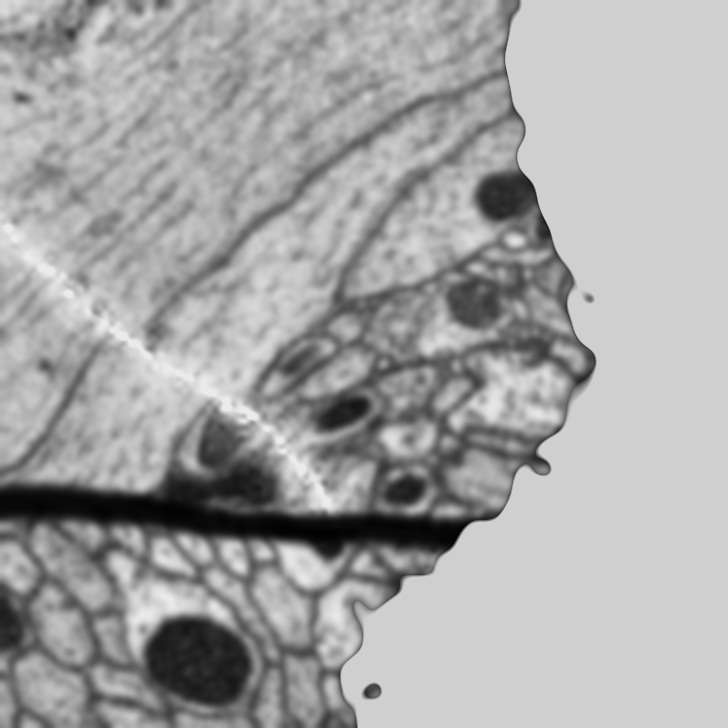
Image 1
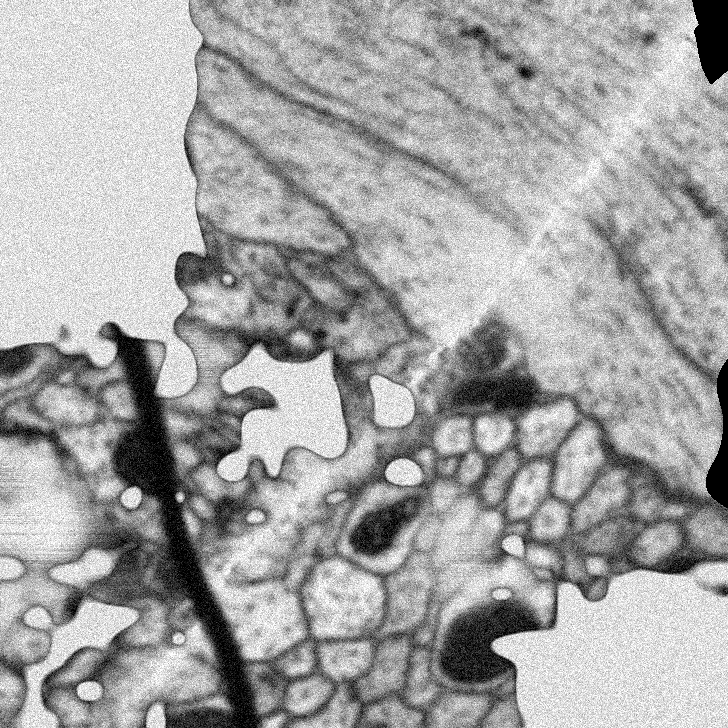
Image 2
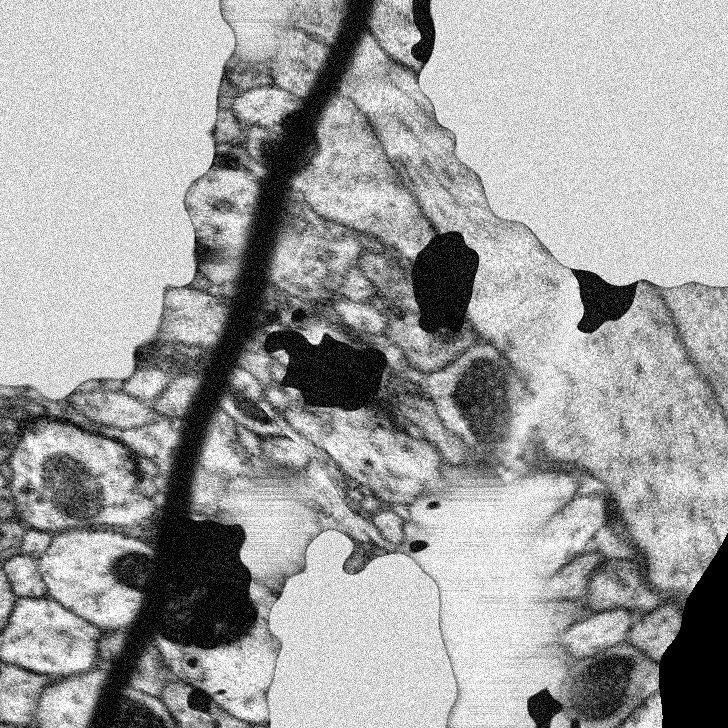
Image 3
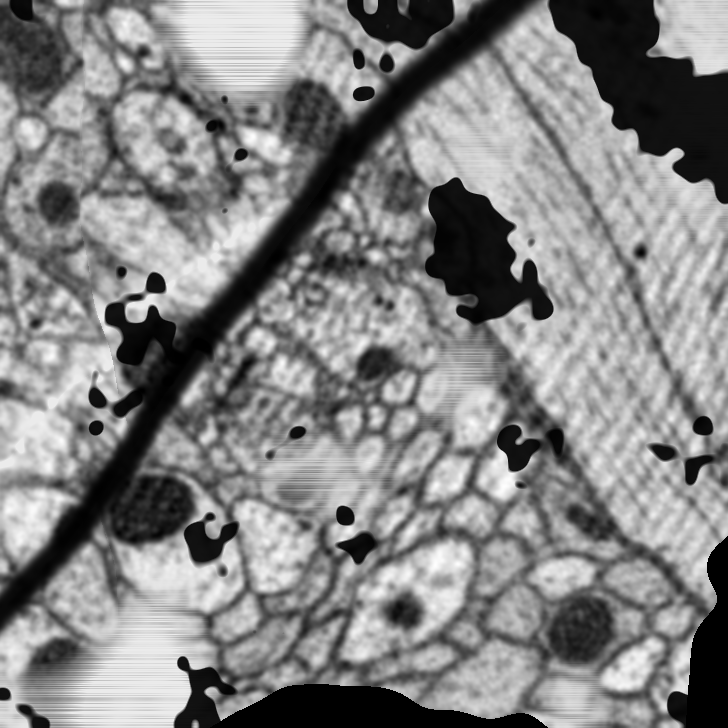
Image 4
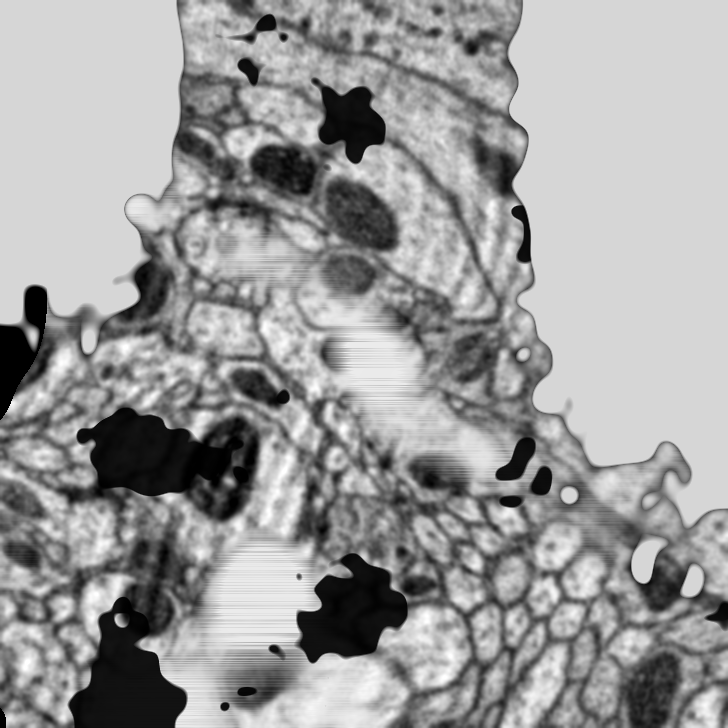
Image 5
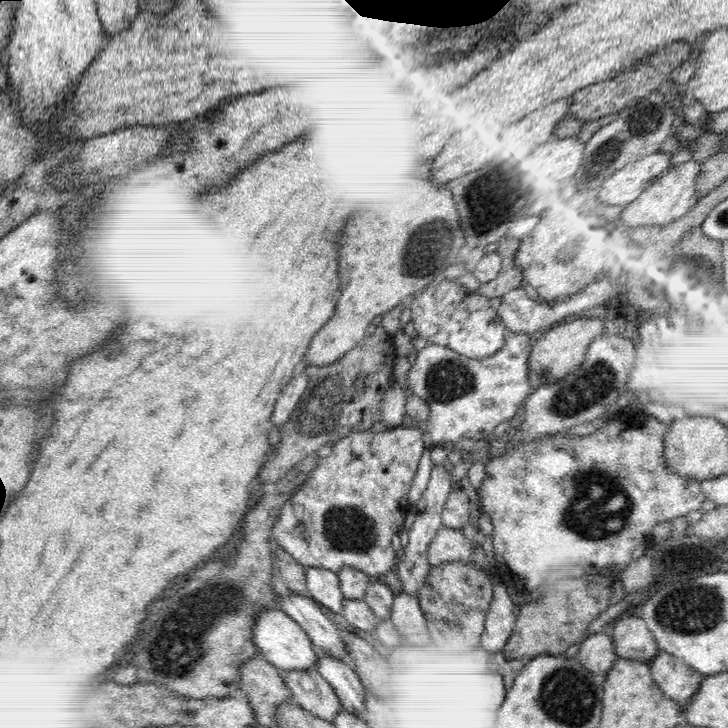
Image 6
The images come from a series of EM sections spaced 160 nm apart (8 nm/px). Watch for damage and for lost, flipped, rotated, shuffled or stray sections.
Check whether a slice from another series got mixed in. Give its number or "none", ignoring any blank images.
none

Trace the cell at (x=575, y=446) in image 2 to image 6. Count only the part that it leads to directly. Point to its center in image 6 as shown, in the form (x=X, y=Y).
(x=282, y=642)

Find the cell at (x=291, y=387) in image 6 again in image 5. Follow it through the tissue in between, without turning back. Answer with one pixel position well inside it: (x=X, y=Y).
(x=509, y=381)

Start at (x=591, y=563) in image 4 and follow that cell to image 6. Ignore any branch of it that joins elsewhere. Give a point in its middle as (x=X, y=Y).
(x=224, y=718)

